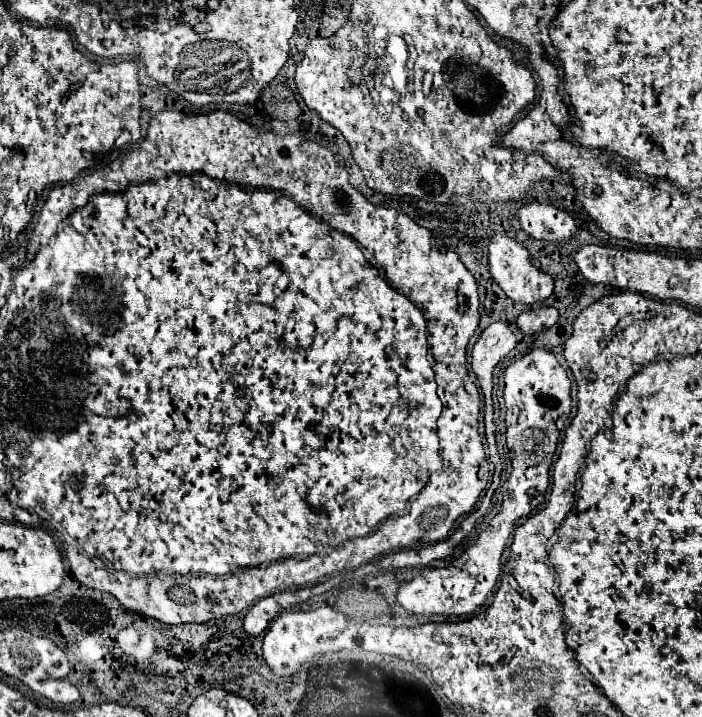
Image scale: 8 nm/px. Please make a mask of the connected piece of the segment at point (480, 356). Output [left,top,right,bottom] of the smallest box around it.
[472,322,518,412]

